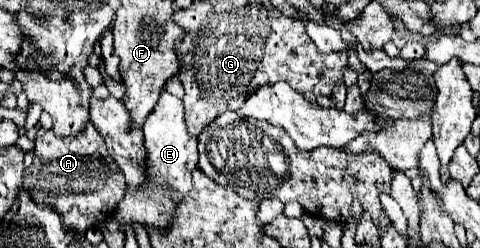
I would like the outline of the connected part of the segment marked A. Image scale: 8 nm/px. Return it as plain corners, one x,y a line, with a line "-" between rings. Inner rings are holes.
85,124
85,130
77,136
55,136
53,130
39,130
35,140
35,158
31,168
25,170
23,188
41,202
41,206
55,206
63,214
67,228
85,232
87,228
101,226
117,208
125,196
125,178
119,168
107,168
107,148
93,126

